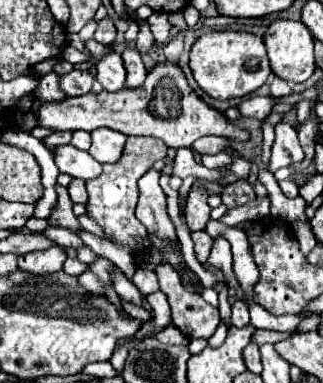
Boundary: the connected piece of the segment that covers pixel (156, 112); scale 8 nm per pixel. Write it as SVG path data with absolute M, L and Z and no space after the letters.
M160 60L140 88L122 88L118 92L102 90L100 94L88 92L84 96L64 98L62 102L44 102L40 104L40 108L32 108L30 112L36 116L36 122L42 128L92 132L100 126L106 126L126 136L160 138L170 148L190 148L196 138L208 134L248 140L248 132L232 126L222 112L202 102L188 86L180 66L168 60Z

